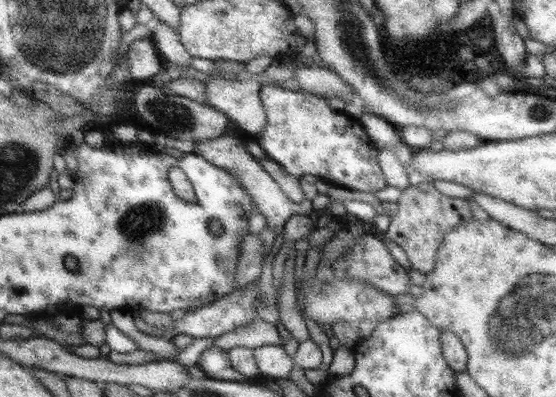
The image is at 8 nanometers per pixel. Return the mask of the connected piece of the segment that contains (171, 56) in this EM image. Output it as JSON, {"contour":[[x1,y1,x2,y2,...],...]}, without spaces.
{"contour":[[154,20,150,25,153,32,150,38,155,42,163,59,170,65,176,65,180,70,180,67,190,65,193,56,181,43,177,31,158,20]]}

